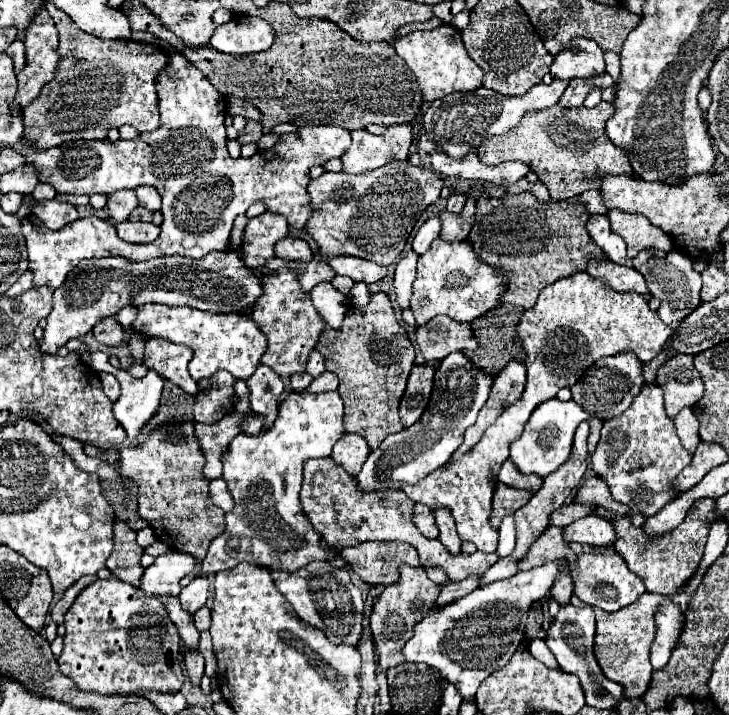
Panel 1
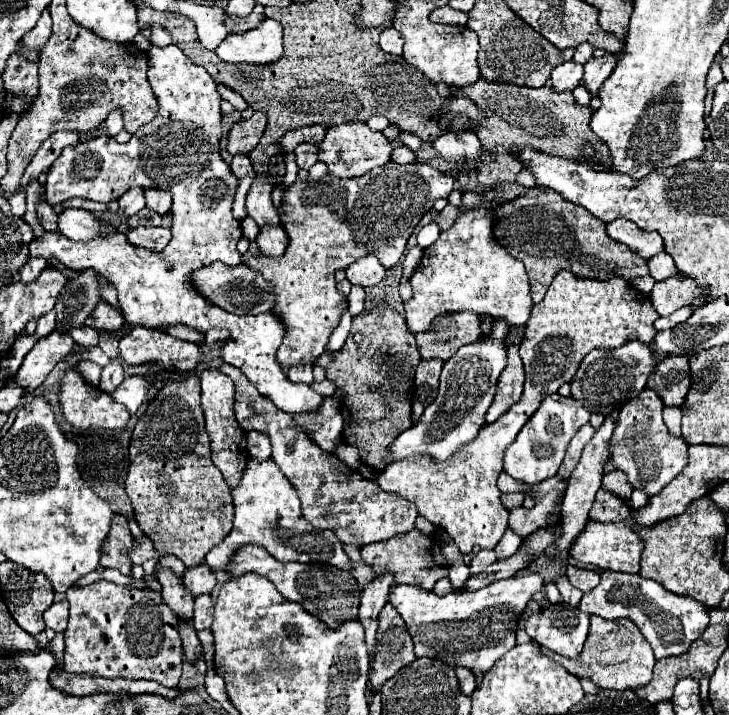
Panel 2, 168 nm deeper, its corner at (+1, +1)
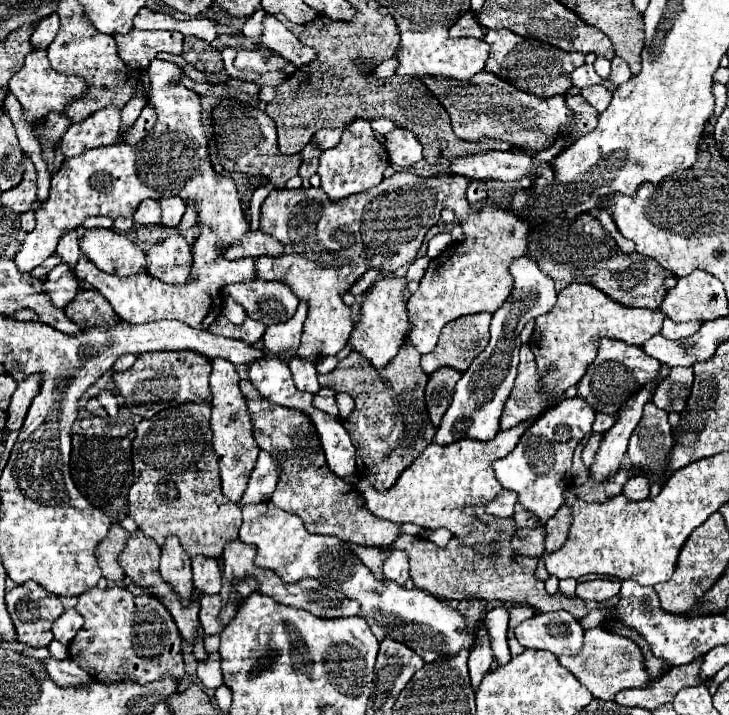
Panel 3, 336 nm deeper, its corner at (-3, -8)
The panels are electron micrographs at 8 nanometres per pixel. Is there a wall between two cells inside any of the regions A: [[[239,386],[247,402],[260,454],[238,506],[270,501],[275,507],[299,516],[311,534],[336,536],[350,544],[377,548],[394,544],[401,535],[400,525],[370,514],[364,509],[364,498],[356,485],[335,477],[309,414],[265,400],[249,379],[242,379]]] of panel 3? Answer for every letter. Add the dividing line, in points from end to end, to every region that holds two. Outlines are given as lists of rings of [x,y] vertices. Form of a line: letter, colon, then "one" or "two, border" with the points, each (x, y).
A: two, border (260, 451), (266, 451), (274, 459), (276, 465), (277, 480), (270, 495), (270, 500)

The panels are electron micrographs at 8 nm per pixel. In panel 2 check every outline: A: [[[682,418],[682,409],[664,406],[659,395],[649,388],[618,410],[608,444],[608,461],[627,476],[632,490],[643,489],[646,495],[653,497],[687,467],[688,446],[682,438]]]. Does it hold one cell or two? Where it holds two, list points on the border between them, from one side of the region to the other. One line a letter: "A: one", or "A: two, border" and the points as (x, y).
A: two, border (664, 406), (661, 411), (661, 417), (666, 428), (671, 434), (681, 436)

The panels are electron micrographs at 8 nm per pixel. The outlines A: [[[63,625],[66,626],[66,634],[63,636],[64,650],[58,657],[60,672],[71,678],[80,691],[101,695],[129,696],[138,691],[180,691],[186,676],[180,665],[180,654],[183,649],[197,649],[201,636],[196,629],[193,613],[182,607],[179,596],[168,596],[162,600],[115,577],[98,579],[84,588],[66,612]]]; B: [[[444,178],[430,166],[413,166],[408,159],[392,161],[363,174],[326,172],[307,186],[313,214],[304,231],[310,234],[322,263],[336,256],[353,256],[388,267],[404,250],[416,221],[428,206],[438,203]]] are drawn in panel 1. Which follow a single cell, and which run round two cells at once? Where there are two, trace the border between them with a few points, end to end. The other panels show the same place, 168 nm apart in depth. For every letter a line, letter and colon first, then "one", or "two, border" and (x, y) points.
A: two, border (164, 600), (168, 618), (176, 628), (182, 649)
B: one

